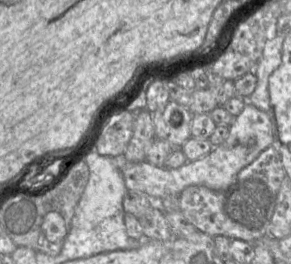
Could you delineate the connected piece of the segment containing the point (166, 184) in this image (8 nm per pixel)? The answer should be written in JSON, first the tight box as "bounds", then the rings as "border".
{"bounds":[116,100,274,200],"border":[[[247,100],[242,112],[230,125],[224,142],[197,160],[187,161],[174,169],[155,166],[146,161],[128,162],[123,157],[116,160],[128,190],[144,193],[153,200],[161,200],[169,195],[180,195],[191,185],[201,185],[212,190],[228,189],[236,181],[238,173],[273,143],[274,125],[270,113],[258,109]]]}

